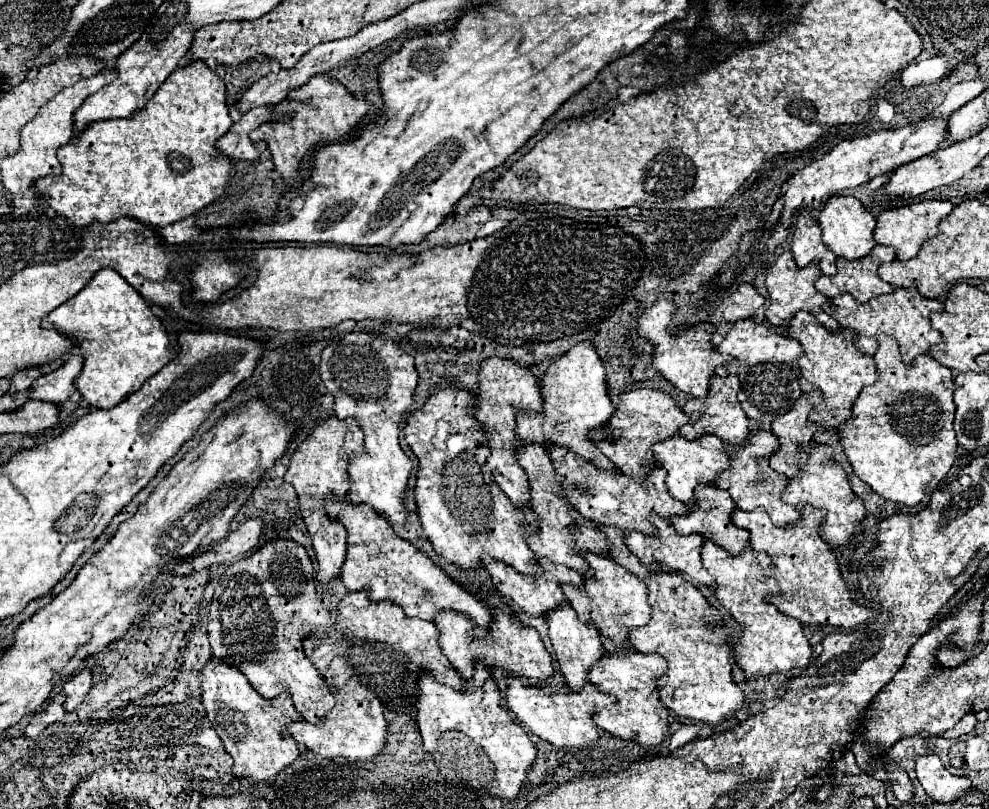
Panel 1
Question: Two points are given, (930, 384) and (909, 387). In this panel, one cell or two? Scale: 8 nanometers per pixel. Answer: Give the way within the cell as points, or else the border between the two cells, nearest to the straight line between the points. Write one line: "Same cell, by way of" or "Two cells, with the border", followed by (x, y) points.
Same cell, by way of (919, 386)

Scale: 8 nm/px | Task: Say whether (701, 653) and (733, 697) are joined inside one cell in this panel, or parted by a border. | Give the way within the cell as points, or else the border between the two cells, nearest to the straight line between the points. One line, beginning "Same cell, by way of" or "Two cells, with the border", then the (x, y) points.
Same cell, by way of (713, 695)

